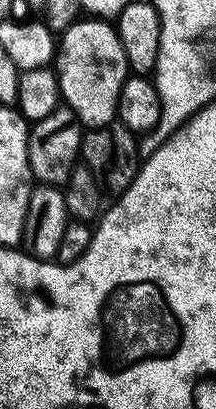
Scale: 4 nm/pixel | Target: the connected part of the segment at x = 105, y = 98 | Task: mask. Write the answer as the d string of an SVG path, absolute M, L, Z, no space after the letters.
M81 17L66 31L60 32L55 47L55 70L64 106L73 110L82 128L106 127L117 119L119 89L123 89L123 81L129 78L131 72L127 53L123 53L123 41L119 41L119 33L112 22L100 17Z

